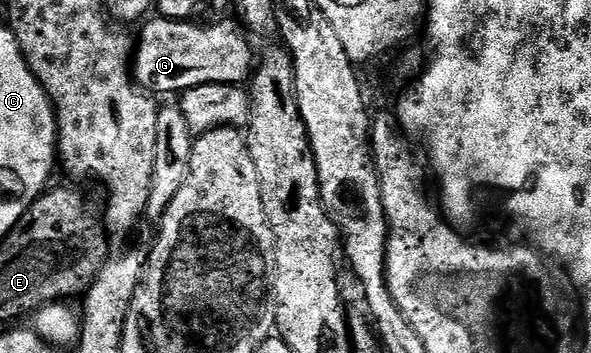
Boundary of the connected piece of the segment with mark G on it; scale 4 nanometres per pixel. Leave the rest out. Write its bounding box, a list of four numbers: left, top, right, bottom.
[130,16,254,96]

